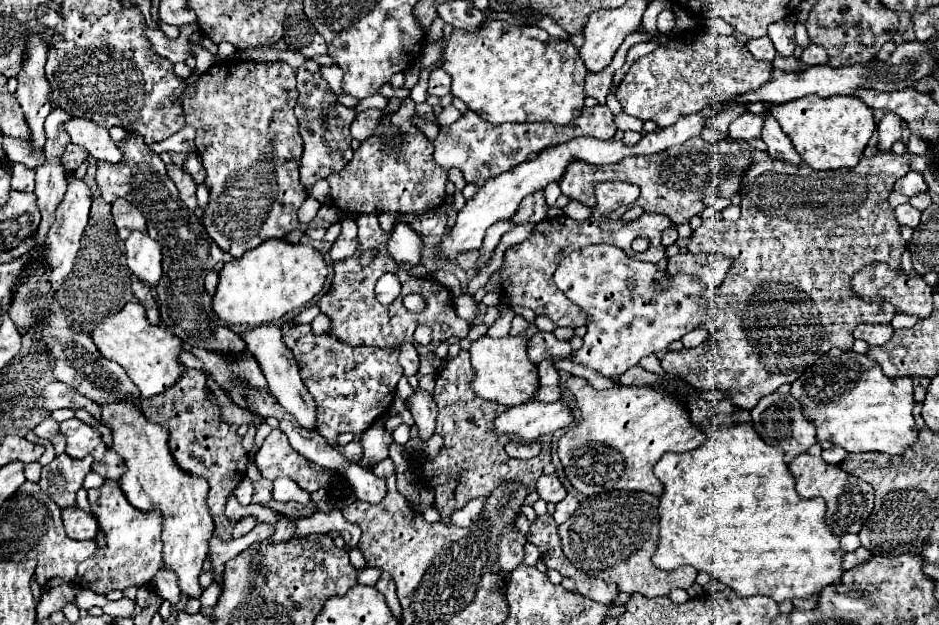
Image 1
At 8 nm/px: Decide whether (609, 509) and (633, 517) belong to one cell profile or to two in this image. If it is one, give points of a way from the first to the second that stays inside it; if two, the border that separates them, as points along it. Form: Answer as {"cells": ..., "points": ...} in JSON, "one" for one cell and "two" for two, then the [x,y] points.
{"cells":"one","points":[[622,508]]}

